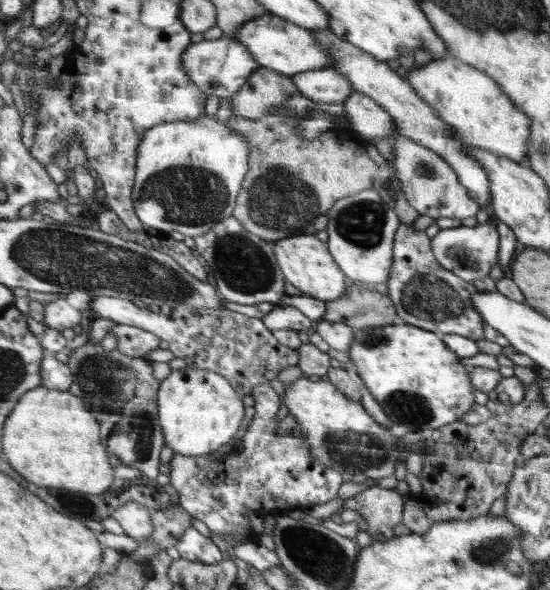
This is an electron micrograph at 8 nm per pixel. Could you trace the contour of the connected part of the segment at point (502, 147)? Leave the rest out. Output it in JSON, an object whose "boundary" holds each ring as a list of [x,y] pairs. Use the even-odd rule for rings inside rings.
{"boundary":[[[453,56],[432,61],[422,68],[415,65],[408,75],[407,82],[424,101],[439,112],[444,121],[452,125],[462,143],[525,163],[530,150],[528,143],[531,140],[531,124],[534,122],[504,93],[502,86],[494,78]]]}

